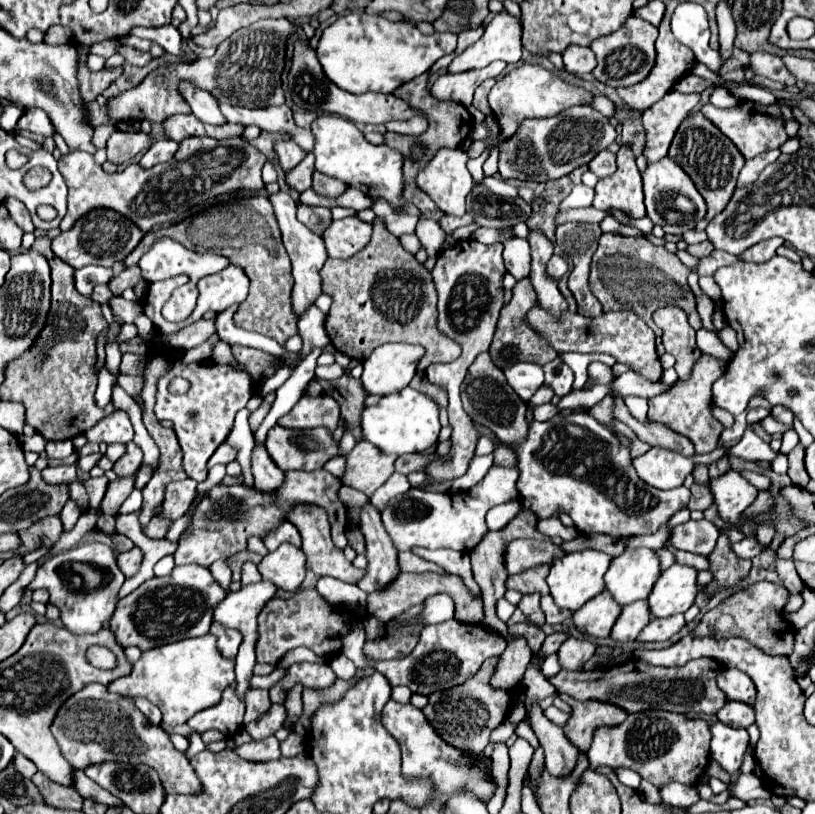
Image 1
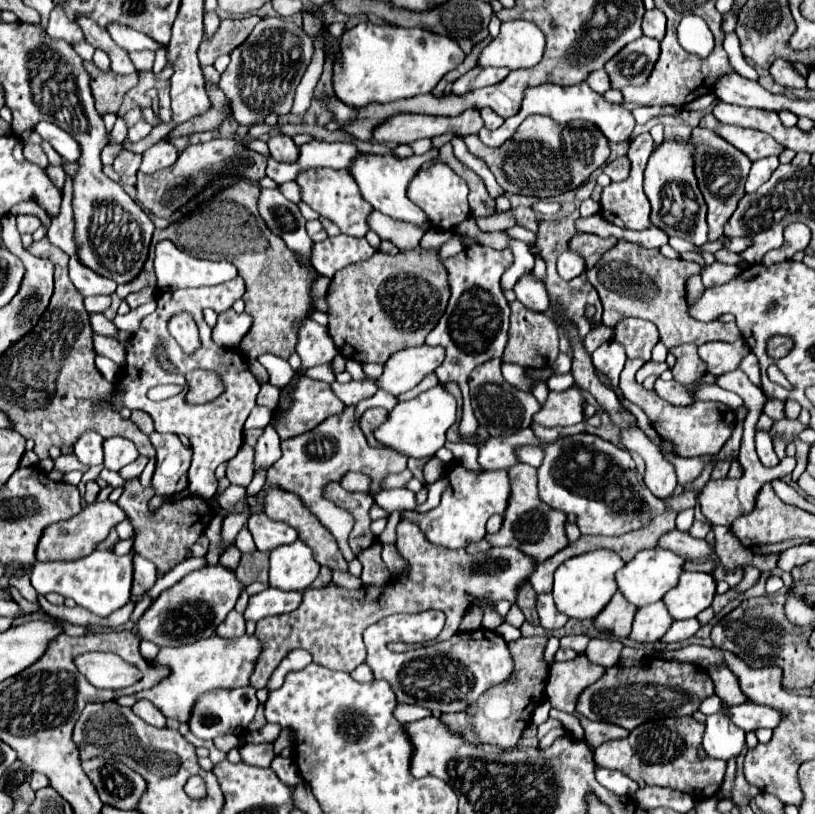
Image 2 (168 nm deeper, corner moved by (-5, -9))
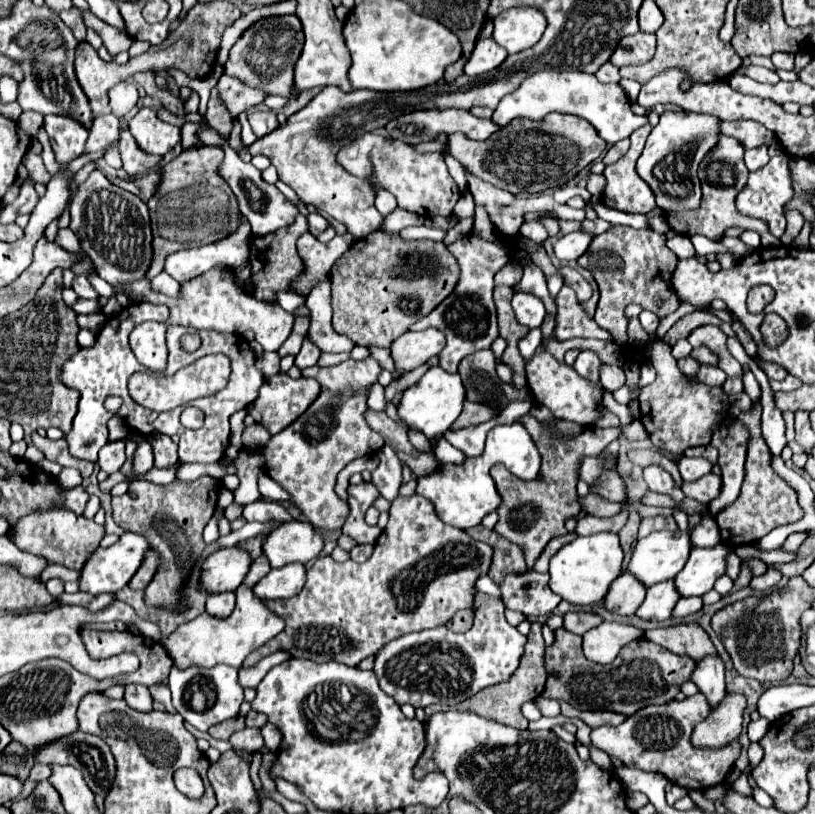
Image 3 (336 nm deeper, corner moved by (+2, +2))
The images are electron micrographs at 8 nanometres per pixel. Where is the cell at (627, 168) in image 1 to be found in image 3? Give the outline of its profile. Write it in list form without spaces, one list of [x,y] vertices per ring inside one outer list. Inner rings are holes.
[[[648,124],[638,128],[630,136],[632,146],[624,154],[624,158],[620,158],[616,164],[606,166],[606,170],[604,170],[606,188],[604,188],[604,196],[602,196],[602,202],[606,206],[624,210],[624,212],[644,212],[644,214],[648,214],[656,208],[654,192],[650,192],[648,184],[636,172],[636,160],[642,154],[642,148],[644,148],[644,142],[646,142],[650,130],[652,130],[652,126],[648,126]]]

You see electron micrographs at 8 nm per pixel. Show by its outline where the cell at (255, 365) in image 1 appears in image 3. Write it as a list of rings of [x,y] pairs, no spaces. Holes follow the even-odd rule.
[[[264,352],[258,360],[256,360],[256,366],[264,372],[266,378],[274,376],[280,372],[280,356],[276,352]]]

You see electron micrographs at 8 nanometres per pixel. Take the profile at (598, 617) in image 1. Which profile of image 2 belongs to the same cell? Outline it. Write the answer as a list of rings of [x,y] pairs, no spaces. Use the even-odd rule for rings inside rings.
[[[617,591],[613,595],[613,599],[609,601],[609,605],[595,617],[595,629],[597,631],[609,631],[619,639],[625,639],[631,631],[631,623],[633,623],[633,615],[635,615],[637,607],[633,607],[631,603],[625,601],[625,597]]]

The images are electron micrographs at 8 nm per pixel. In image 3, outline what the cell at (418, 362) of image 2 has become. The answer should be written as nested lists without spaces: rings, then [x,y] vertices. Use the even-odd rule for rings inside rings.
[[[426,328],[422,332],[404,332],[390,348],[396,370],[404,374],[422,366],[432,356],[440,354],[444,344],[446,338],[436,328]]]

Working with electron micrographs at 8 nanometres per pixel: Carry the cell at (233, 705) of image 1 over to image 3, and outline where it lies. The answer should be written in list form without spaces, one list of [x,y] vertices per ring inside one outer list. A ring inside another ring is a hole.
[[[226,664],[214,668],[172,668],[168,678],[168,688],[172,692],[172,704],[176,712],[194,728],[206,732],[208,728],[238,716],[240,704],[244,702],[244,690],[238,684],[238,670]]]

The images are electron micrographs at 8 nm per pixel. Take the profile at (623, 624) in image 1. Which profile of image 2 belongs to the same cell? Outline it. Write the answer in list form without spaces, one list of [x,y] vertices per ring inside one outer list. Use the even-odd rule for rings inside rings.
[[[663,601],[645,605],[645,607],[637,609],[629,639],[635,643],[655,643],[665,635],[665,631],[671,627],[671,623],[673,621],[671,621]]]

